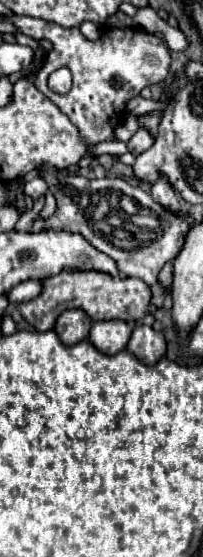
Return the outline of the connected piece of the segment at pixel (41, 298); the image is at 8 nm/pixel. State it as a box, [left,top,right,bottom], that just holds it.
[20,271,152,331]

